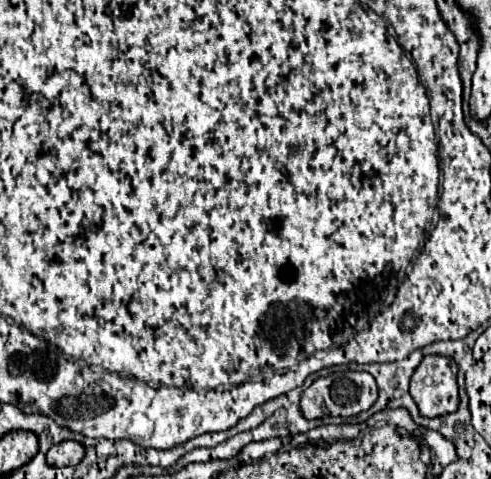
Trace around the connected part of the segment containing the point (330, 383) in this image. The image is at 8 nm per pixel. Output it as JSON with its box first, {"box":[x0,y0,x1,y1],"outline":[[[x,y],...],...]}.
{"box":[301,372,377,420],"outline":[[[337,372],[337,374],[329,374],[323,378],[317,378],[307,390],[303,390],[301,396],[301,414],[307,420],[319,420],[323,416],[357,416],[363,410],[369,410],[377,400],[377,384],[375,378],[369,372]]]}

